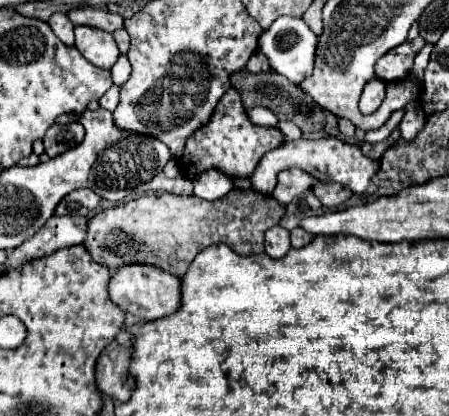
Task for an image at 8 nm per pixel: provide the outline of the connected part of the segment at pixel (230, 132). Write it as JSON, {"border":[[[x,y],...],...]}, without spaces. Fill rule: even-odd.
{"border":[[[232,87],[218,101],[212,119],[188,137],[186,147],[184,147],[184,151],[182,151],[182,155],[176,163],[182,171],[182,175],[188,177],[188,179],[196,179],[198,175],[202,175],[210,169],[216,169],[230,179],[250,177],[254,173],[258,161],[262,159],[262,155],[272,151],[274,147],[278,147],[282,143],[284,143],[284,135],[278,129],[258,127],[258,125],[250,123],[250,119],[246,115],[246,109],[240,101],[240,95]]]}

